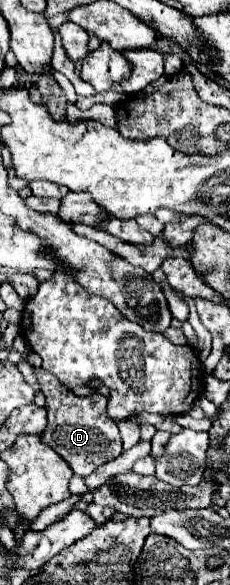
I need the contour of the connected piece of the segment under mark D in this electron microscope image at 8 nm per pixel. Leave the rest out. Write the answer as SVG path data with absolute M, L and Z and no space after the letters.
M37 368L37 382L41 392L47 398L47 428L41 434L41 440L49 444L75 474L87 476L97 466L117 458L121 454L121 436L117 424L107 416L107 398L103 394L75 396L69 388L63 388L51 372Z

